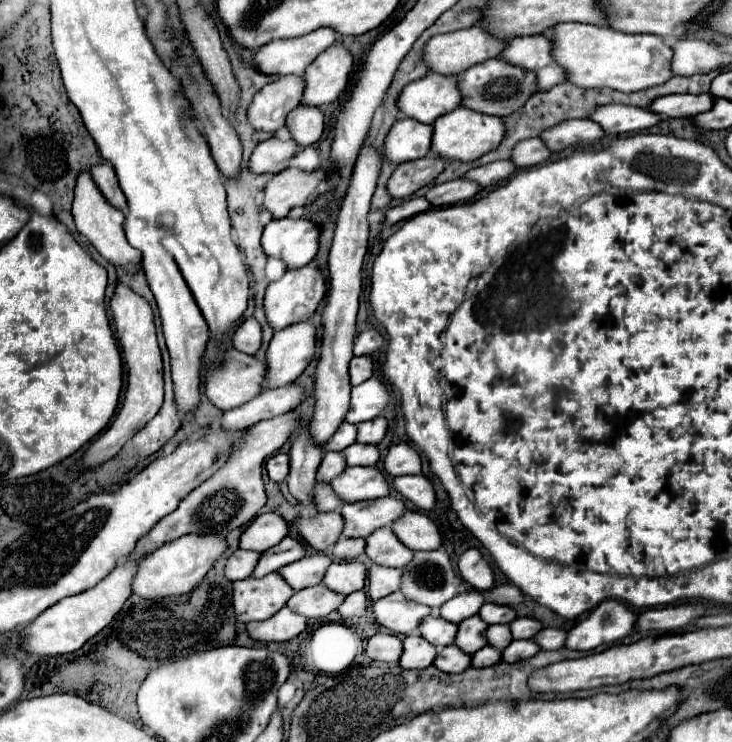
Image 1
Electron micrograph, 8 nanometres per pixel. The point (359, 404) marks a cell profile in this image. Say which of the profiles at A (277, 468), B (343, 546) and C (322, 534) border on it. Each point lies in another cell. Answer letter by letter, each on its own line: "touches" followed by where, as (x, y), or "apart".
A: apart
B: apart
C: apart

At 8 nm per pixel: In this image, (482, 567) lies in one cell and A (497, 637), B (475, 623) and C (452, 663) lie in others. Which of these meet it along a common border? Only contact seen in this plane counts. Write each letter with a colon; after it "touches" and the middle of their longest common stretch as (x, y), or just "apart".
A: apart
B: apart
C: apart

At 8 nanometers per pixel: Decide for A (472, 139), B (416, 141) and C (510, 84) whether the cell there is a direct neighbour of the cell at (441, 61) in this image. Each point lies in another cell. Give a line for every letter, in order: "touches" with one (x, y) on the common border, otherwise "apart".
A: apart
B: apart
C: touches (477, 64)

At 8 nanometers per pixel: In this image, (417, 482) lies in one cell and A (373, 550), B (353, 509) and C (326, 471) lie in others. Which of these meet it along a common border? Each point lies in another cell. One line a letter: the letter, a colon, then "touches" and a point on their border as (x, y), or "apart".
A: apart
B: touches (401, 497)
C: apart

